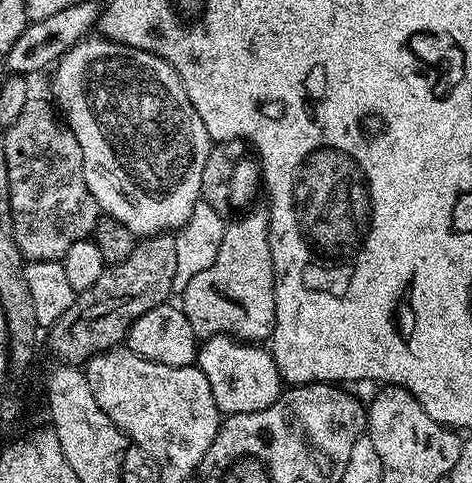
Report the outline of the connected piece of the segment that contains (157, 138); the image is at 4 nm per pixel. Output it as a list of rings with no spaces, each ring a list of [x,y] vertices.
[[[87,37],[81,43],[75,44],[70,51],[64,52],[52,73],[54,73],[55,99],[53,102],[64,116],[64,122],[76,137],[76,141],[80,141],[80,153],[84,157],[84,181],[92,197],[96,197],[99,212],[103,216],[120,221],[120,225],[128,228],[135,237],[177,232],[178,228],[186,224],[188,217],[192,217],[192,209],[201,200],[200,177],[204,173],[204,161],[208,161],[212,140],[208,129],[204,129],[204,121],[200,121],[200,113],[192,109],[192,101],[188,101],[188,93],[184,93],[182,78],[175,73],[172,65],[168,65],[168,61],[156,57],[151,51],[141,51],[101,37],[95,37],[95,39]]]

